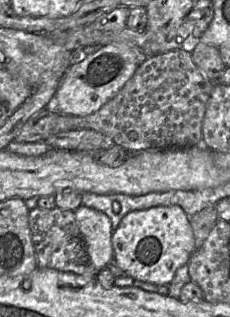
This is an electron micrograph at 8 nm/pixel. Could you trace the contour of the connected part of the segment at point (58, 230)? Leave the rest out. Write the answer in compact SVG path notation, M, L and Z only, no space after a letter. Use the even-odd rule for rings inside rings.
M35 207L29 210L28 217L38 268L71 272L85 277L96 276L98 271L87 253L73 211L58 207L53 209Z

